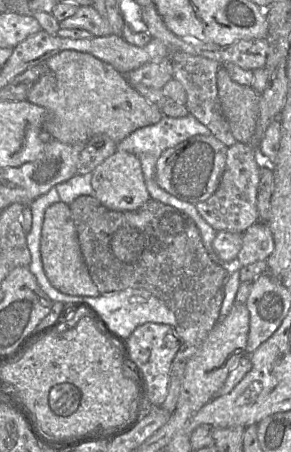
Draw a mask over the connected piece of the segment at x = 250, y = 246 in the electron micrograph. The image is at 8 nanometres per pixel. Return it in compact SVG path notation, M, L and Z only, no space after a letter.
M261 221L251 225L243 235L242 247L236 258L236 266L267 260L274 250L273 234L267 223Z

